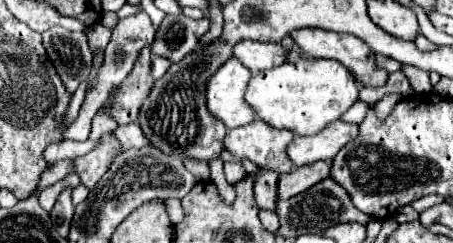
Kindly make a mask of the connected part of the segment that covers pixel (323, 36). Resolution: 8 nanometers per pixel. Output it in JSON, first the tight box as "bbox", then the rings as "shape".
{"bbox":[292,29,388,87],"shape":[[[298,29],[292,35],[292,41],[298,43],[310,57],[324,57],[324,59],[336,59],[342,65],[346,65],[350,69],[350,73],[356,77],[356,81],[362,87],[382,87],[382,83],[386,83],[388,79],[388,71],[382,69],[376,63],[374,53],[370,51],[370,47],[366,43],[362,43],[362,39],[348,35],[348,33],[334,33],[334,31],[324,31],[324,29]]]}

